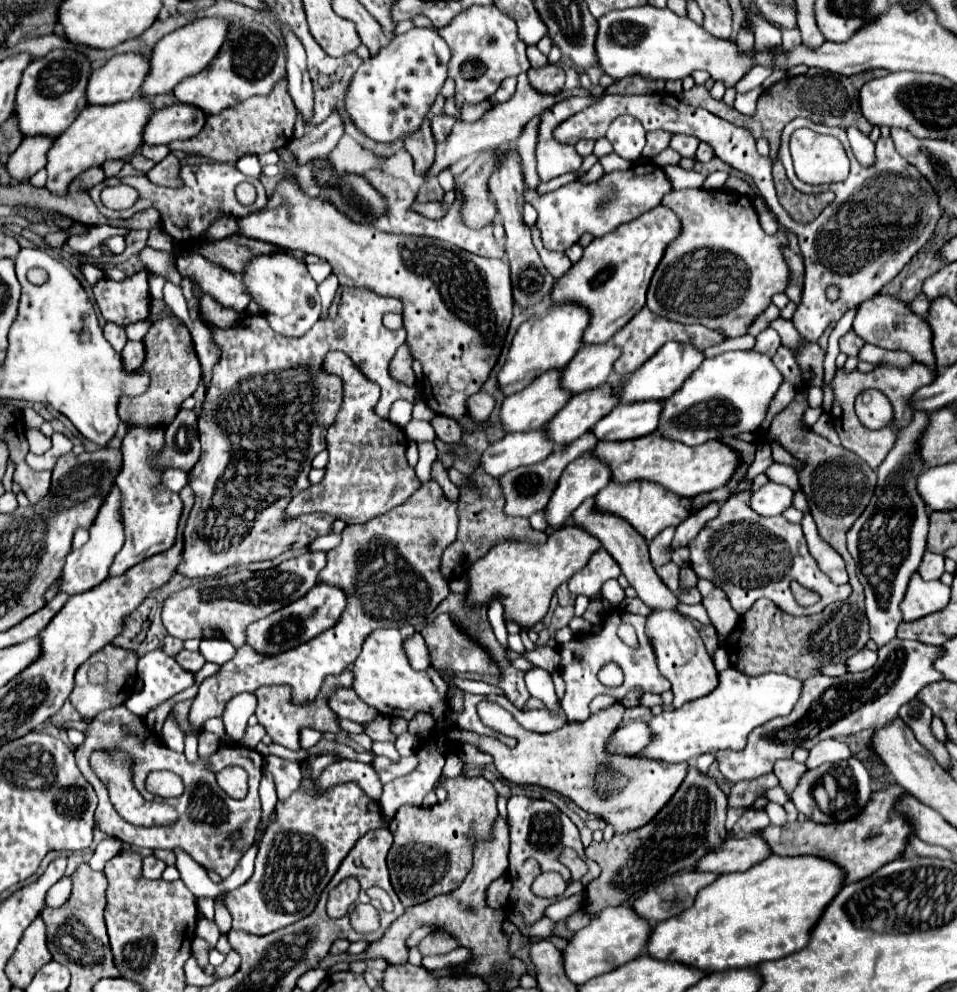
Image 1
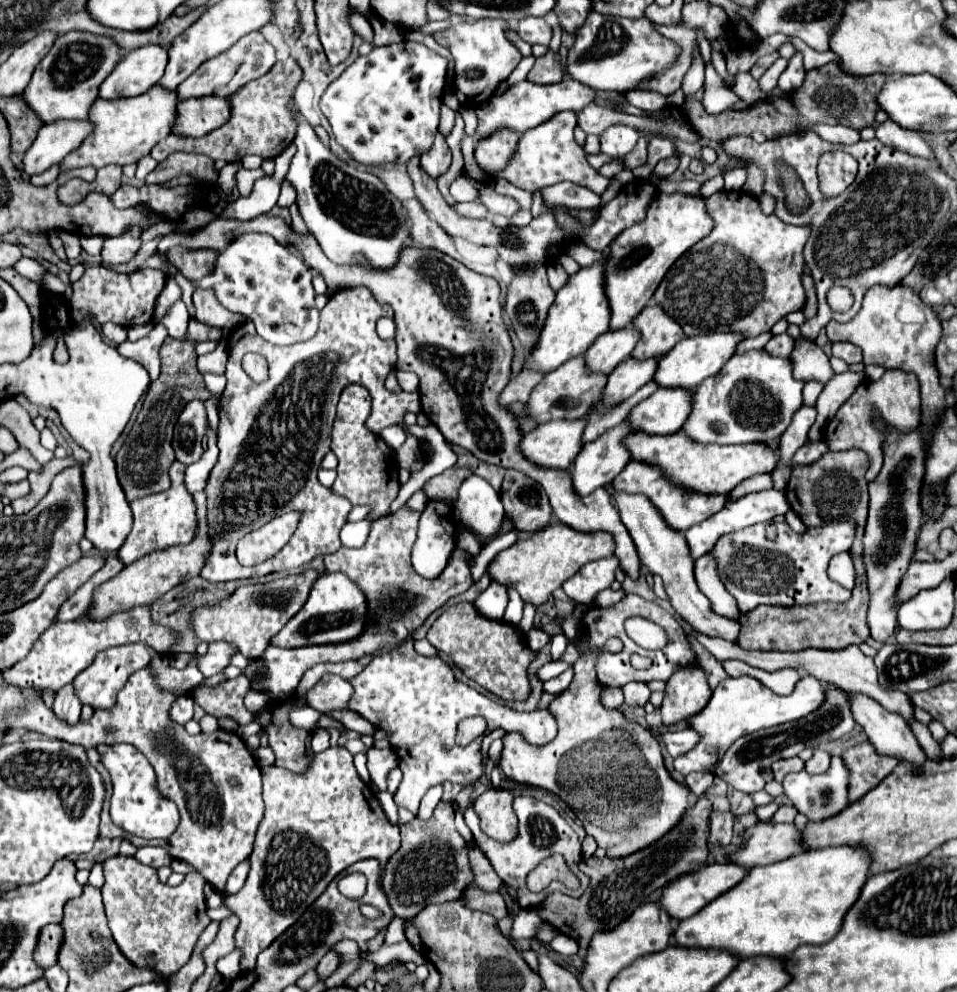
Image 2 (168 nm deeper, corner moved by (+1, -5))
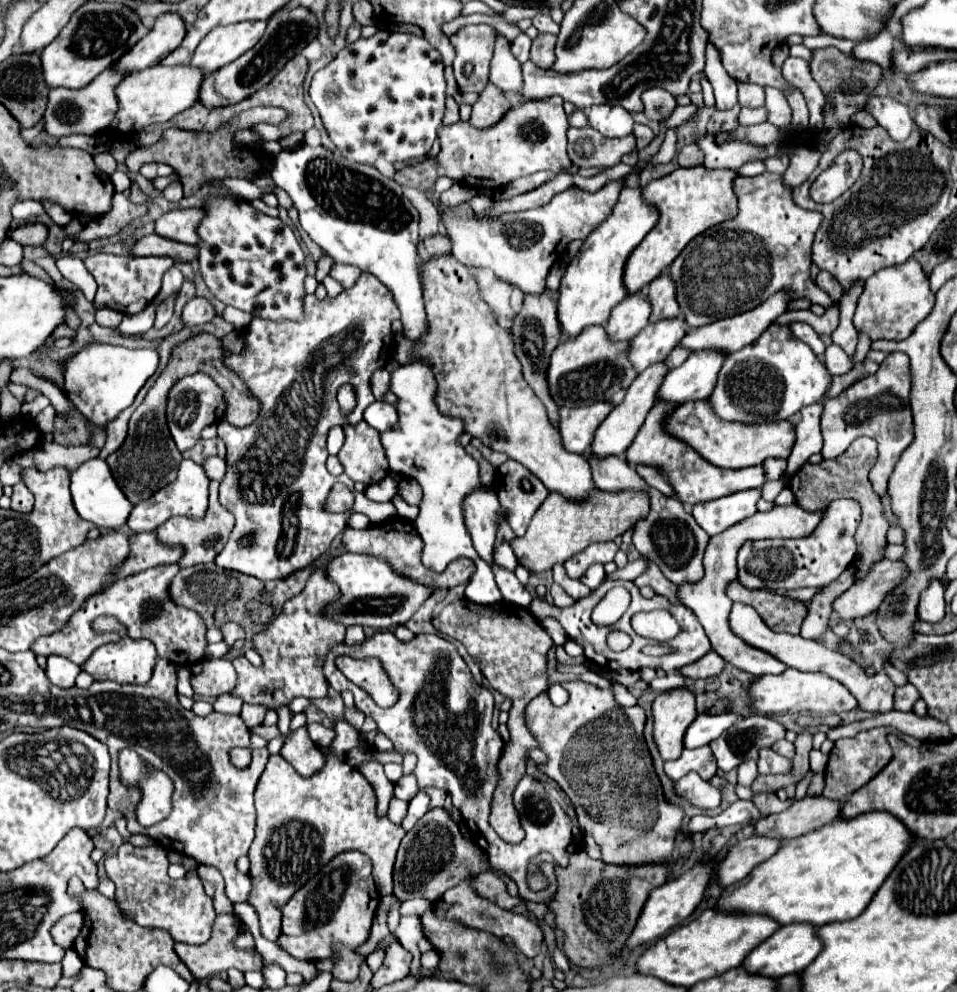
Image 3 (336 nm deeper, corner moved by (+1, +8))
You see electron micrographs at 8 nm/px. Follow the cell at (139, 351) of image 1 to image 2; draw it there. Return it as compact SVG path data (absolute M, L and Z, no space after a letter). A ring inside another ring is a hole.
M154 325L154 329L140 341L130 343L124 341L118 347L118 353L124 357L130 357L134 361L138 361L140 365L144 365L144 369L148 369L150 377L156 379L160 375L160 359L158 359L158 349L162 345L162 341L168 337L166 329L162 325Z

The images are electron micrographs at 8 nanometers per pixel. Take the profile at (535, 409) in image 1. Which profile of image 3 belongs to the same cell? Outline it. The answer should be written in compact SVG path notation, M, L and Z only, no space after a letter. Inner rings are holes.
M604 326L584 328L574 340L560 342L552 352L548 366L548 386L554 402L558 406L576 408L610 400L618 390L628 388L636 380L638 372L634 372L634 366L626 360L626 348L630 348L630 342L612 342L606 336Z

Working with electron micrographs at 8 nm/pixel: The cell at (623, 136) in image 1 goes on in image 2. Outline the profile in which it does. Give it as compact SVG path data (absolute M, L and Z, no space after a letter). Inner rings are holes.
M612 125L610 129L606 129L600 135L602 153L606 153L610 157L626 157L626 153L630 153L630 149L634 149L638 137L640 135L638 135L638 131L634 127Z

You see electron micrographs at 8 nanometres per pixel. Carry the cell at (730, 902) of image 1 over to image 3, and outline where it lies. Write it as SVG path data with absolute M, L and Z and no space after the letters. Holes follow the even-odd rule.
M870 812L870 816L854 816L854 820L836 820L800 838L786 840L782 850L758 864L744 880L726 888L718 900L718 908L726 912L766 914L784 924L808 922L822 926L856 918L874 898L894 864L914 846L910 832L886 816L886 812Z

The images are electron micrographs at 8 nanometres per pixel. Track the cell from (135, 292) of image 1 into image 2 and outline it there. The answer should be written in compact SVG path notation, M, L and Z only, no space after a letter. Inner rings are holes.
M102 265L86 267L86 273L82 275L82 279L72 285L74 293L68 299L72 319L80 321L82 317L96 317L96 321L100 325L112 321L126 329L134 327L134 325L146 325L154 317L156 297L160 295L164 283L166 283L166 273L160 269L144 267L130 275L122 275L122 273L116 273Z

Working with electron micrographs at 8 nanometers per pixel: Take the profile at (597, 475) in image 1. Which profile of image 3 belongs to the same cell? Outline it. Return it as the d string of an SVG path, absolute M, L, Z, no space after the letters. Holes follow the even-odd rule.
M658 362L658 364L652 364L650 368L646 368L644 372L638 374L638 378L634 380L634 384L628 388L626 392L626 398L622 404L618 404L610 416L600 424L600 428L596 430L596 436L594 436L594 442L592 442L592 454L604 458L604 456L620 456L628 450L628 446L632 444L638 428L642 426L642 420L646 418L646 414L650 412L650 408L654 406L654 392L658 392L658 384L662 384L662 376L666 376L668 372L668 366L666 362Z

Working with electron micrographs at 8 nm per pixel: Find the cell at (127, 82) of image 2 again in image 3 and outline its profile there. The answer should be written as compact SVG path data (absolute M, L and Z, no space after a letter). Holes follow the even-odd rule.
M162 14L156 18L152 30L118 60L118 68L122 72L136 72L158 64L172 50L176 50L186 36L184 20L174 14Z

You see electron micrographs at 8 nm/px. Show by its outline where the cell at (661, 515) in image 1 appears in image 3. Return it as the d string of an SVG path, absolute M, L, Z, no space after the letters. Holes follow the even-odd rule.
M654 404L652 410L646 416L646 422L642 424L638 436L634 438L632 446L626 450L626 460L634 464L648 464L658 468L662 474L666 474L672 482L672 488L676 490L676 496L684 504L698 504L698 502L708 502L716 500L740 490L750 490L750 488L762 488L766 482L766 472L764 466L750 466L750 468L740 468L740 470L726 470L710 464L704 460L696 450L692 450L688 444L678 440L666 430L666 420L670 412L676 408L676 404Z

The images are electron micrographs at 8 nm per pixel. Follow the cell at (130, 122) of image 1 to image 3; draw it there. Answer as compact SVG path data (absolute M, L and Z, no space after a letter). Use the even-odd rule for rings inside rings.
M156 64L156 66L150 66L146 70L132 72L116 88L116 94L120 100L120 110L114 118L114 122L110 124L110 130L112 132L120 130L120 134L132 134L144 126L162 124L162 122L170 120L172 116L184 112L194 102L198 102L198 92L200 92L204 76L206 74L202 72L202 68L194 68L192 64L188 64L188 66Z

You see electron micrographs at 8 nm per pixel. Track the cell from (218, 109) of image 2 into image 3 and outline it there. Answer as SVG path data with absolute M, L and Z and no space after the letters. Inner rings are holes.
M306 6L278 10L276 16L270 16L262 40L258 40L258 44L250 48L250 52L242 54L238 60L234 60L234 64L228 64L228 68L220 68L218 72L212 72L204 78L200 90L200 102L206 106L228 106L252 96L256 90L264 88L284 68L284 64L316 36L318 36L318 18Z

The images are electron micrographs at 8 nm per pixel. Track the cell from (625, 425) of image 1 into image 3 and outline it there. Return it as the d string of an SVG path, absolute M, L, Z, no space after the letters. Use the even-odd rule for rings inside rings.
M692 352L682 366L668 372L658 398L674 404L708 398L718 380L722 360L726 360L726 352Z

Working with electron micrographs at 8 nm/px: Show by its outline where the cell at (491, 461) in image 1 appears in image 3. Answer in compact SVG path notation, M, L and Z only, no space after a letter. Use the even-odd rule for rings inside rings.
M598 402L582 408L562 408L560 410L560 436L564 448L574 454L584 454L592 440L598 424L612 412L610 402Z

